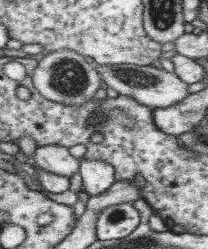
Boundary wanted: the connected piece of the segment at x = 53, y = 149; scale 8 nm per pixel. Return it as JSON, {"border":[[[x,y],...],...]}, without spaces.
{"border":[[[65,145],[38,146],[35,153],[35,160],[41,168],[69,178],[76,172],[79,172],[80,158],[73,156],[69,147]]]}

